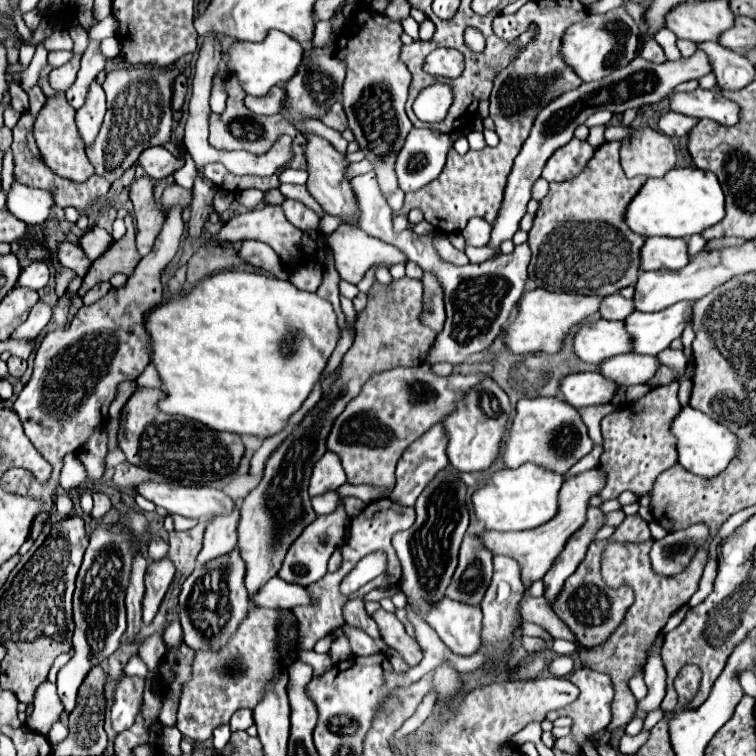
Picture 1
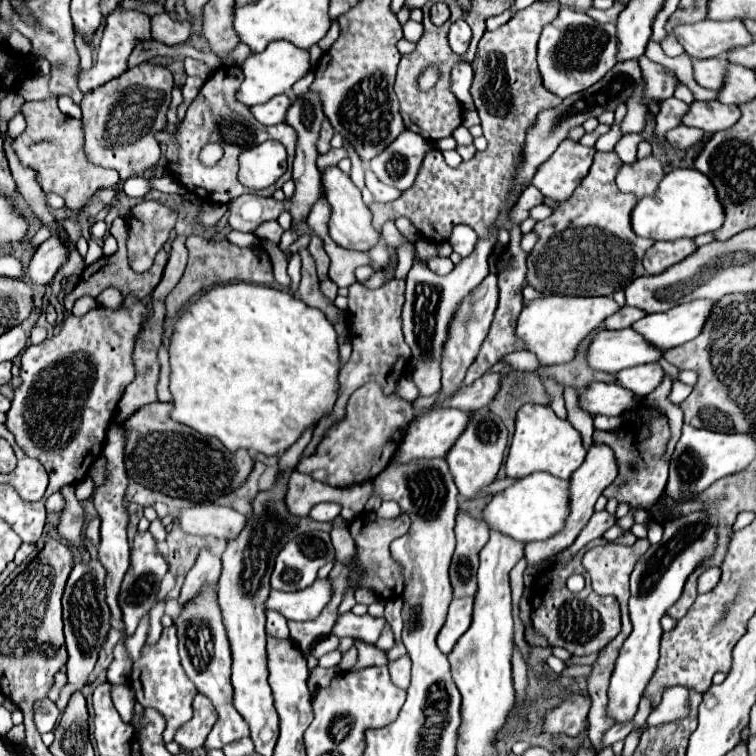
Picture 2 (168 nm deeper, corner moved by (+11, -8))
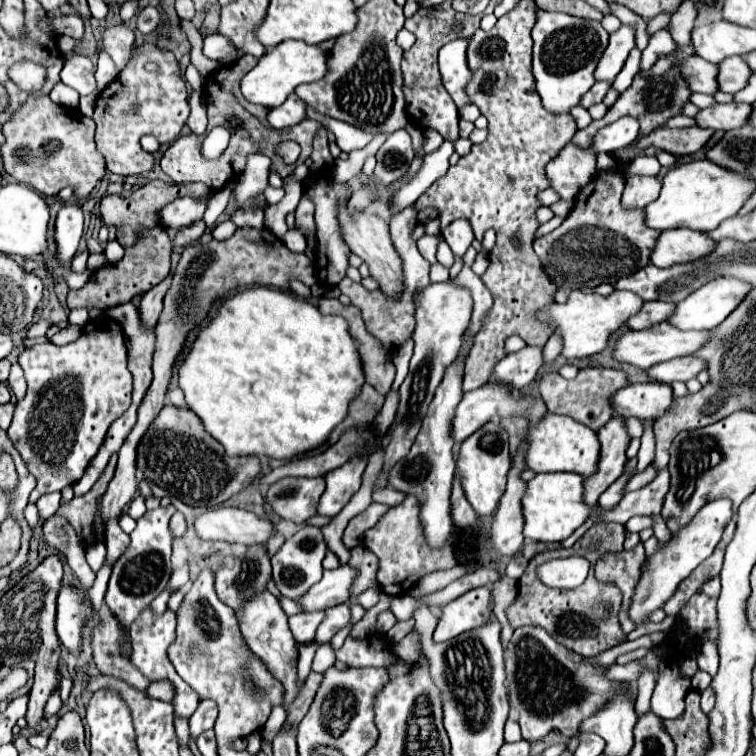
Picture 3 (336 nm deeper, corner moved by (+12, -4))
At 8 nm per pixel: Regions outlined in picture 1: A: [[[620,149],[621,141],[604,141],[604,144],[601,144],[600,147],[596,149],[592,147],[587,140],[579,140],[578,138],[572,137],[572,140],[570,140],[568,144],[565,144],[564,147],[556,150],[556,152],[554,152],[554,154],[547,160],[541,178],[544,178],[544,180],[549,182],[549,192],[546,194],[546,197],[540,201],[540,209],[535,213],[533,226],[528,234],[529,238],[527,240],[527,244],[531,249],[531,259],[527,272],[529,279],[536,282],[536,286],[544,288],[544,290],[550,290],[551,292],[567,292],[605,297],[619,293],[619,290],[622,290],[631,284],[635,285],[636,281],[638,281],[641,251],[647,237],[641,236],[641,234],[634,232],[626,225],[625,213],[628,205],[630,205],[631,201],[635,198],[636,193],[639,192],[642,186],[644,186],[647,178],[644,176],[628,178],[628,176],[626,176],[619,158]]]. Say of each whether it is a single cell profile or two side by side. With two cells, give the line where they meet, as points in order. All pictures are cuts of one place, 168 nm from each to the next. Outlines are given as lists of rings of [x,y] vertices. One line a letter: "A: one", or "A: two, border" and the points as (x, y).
A: two, border (596, 149), (587, 161), (586, 166), (572, 179), (551, 181), (549, 183)

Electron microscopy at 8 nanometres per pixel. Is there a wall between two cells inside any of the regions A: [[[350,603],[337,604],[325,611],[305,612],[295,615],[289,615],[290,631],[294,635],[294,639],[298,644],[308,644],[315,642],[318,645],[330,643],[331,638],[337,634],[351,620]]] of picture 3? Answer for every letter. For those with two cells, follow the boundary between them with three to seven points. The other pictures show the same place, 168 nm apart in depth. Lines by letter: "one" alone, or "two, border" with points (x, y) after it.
A: two, border (324, 611), (321, 622), (315, 630), (313, 640)

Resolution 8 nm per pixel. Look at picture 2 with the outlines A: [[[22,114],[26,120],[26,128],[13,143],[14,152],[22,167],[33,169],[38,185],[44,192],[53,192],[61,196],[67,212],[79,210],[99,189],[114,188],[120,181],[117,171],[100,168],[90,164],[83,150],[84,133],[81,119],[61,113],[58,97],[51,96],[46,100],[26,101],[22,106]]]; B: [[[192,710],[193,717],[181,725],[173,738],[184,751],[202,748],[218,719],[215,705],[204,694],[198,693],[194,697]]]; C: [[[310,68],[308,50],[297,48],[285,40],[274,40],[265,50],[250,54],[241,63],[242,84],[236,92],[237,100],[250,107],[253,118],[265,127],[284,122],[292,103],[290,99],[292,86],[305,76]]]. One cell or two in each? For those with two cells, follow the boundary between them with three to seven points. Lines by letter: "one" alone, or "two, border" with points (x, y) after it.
A: one
B: one
C: two, border (290, 94), (280, 93), (263, 103), (250, 107)

